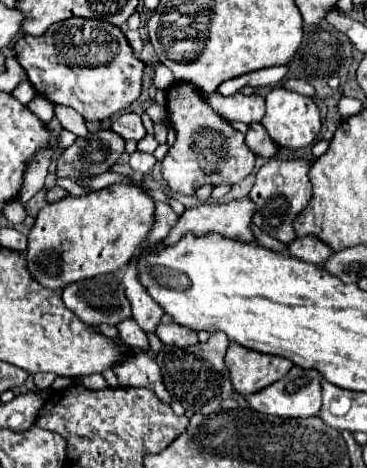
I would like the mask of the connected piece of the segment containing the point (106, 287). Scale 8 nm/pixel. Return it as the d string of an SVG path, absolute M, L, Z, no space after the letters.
M114 274L74 282L64 288L62 300L82 322L92 326L102 322L118 324L132 316L130 302Z

